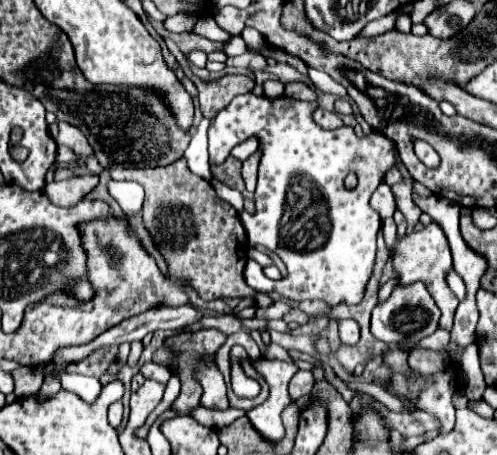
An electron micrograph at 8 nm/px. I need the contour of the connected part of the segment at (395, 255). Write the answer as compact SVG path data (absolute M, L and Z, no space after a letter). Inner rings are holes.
M390 217L390 219L382 221L382 233L384 233L386 247L390 251L390 257L392 257L392 267L394 267L398 285L408 285L412 281L424 281L428 285L428 291L436 299L438 309L442 311L440 329L452 331L452 319L454 319L454 311L458 307L458 297L450 291L450 287L446 283L446 275L452 269L452 255L450 255L448 241L444 239L444 233L440 233L440 227L436 227L432 223L432 225L424 227L422 231L400 237L396 231L396 223Z

